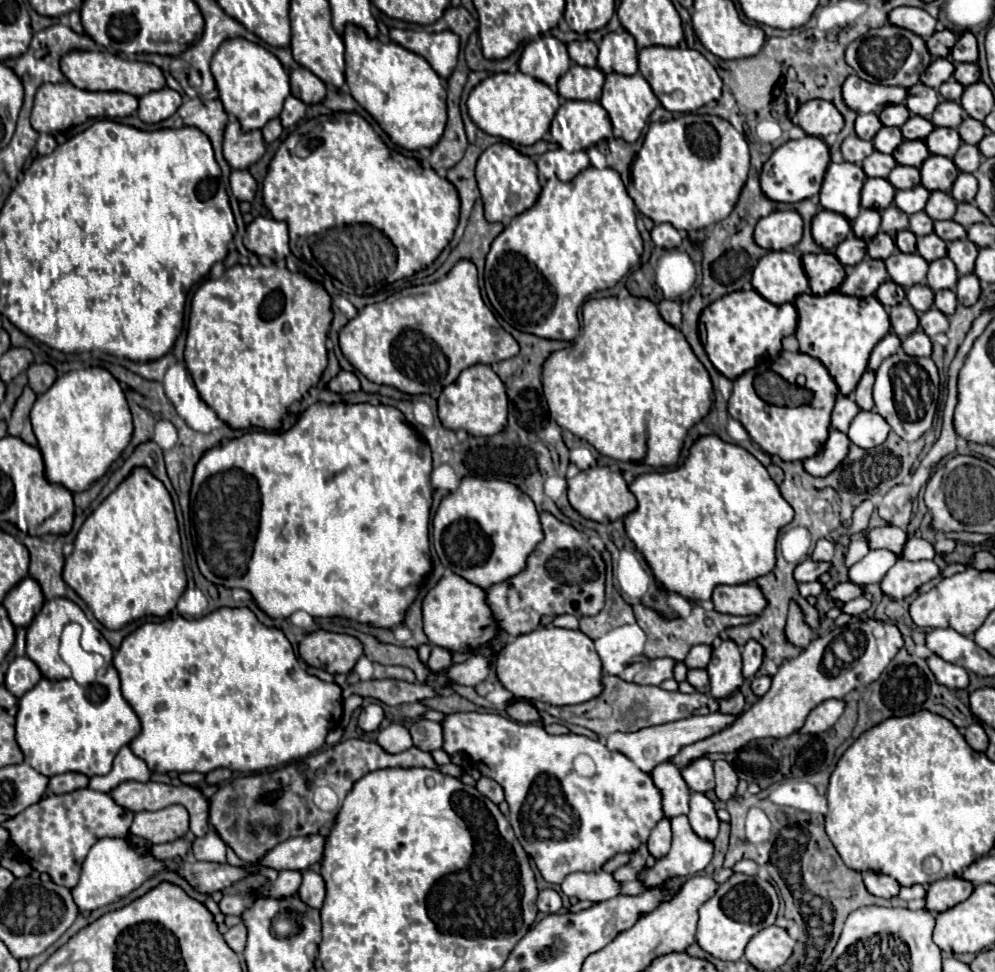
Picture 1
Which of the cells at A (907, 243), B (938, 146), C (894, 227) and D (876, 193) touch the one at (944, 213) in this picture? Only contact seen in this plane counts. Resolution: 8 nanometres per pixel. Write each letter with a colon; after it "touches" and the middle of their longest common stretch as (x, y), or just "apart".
A: apart
B: apart
C: apart
D: apart

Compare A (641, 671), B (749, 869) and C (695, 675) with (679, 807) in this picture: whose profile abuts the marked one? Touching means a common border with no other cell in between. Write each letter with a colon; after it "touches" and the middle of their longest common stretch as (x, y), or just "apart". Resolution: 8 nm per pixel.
A: apart
B: apart
C: apart

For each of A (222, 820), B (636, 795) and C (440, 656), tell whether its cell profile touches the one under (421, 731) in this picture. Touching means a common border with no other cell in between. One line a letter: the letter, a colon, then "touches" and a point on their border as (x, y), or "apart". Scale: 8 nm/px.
A: touches (422, 749)
B: touches (443, 735)
C: apart

